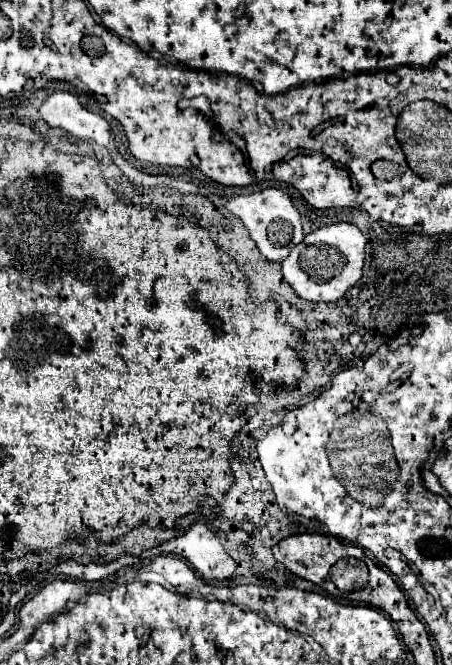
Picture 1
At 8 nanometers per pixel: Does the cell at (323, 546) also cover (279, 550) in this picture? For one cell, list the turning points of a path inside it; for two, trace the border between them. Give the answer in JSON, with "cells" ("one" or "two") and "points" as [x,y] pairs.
{"cells":"one","points":[[301,551]]}

